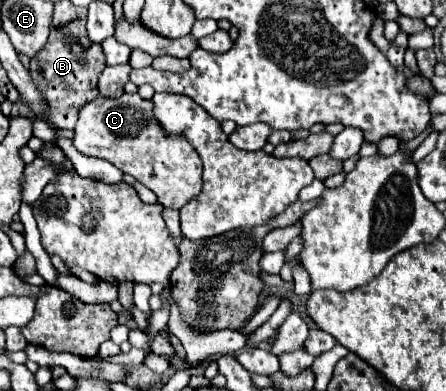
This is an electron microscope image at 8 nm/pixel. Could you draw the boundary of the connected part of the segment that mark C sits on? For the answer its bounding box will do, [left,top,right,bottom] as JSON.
[73,94,203,210]

